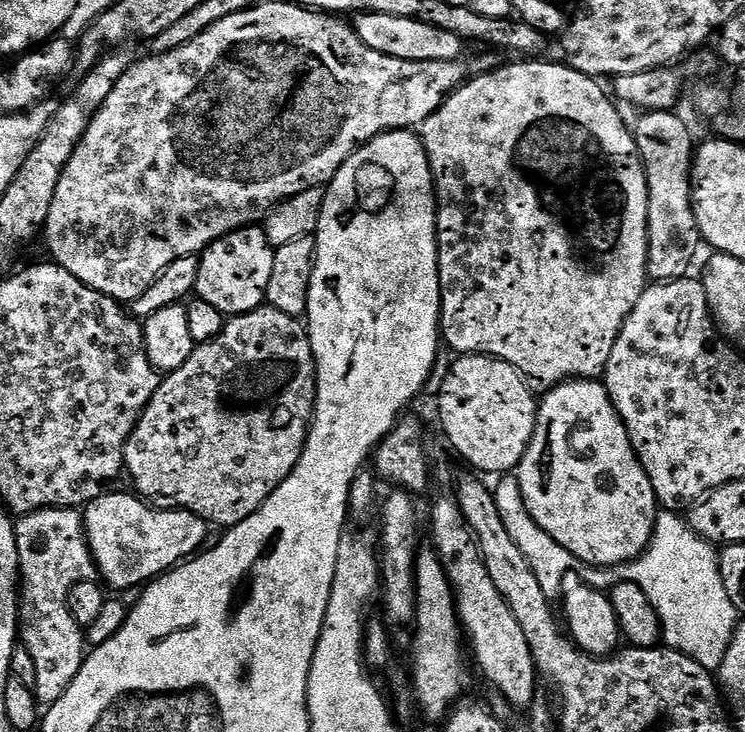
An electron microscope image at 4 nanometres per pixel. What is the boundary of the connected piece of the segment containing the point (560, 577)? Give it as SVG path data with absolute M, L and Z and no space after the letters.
M503 475L493 489L495 504L502 517L502 523L506 532L513 539L514 544L522 551L522 556L530 564L530 568L542 591L549 600L556 600L561 597L562 585L567 581L566 576L576 566L576 561L565 547L558 545L554 538L548 534L533 520L533 516L526 510L525 500L522 498L520 479L517 475Z

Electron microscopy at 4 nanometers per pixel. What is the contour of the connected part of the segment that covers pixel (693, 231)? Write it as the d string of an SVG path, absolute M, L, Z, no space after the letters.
M675 111L644 112L641 120L634 124L636 150L640 161L644 163L648 187L648 280L652 282L687 277L691 273L688 271L692 268L696 251L702 248L702 237L692 209L692 132L688 129L687 122L676 115Z

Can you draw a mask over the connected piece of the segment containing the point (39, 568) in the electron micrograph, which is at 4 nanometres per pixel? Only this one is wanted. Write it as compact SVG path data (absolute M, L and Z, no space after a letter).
M43 508L37 512L26 512L15 521L14 527L20 563L18 580L72 580L78 583L82 578L97 575L96 561L92 559L88 539L84 537L82 516L76 508Z

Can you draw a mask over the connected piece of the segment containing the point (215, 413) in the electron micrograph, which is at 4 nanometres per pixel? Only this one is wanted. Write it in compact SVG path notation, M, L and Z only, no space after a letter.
M261 306L243 312L241 316L233 316L225 323L223 332L204 344L193 347L190 358L182 362L175 370L167 373L161 379L156 393L145 406L132 436L124 444L122 453L122 468L132 479L132 484L137 493L147 503L161 510L183 510L192 512L209 525L221 524L221 529L233 528L242 523L250 514L257 512L268 501L268 495L274 491L286 477L292 473L294 466L304 453L304 441L308 439L308 430L316 407L316 363L312 347L308 341L308 329L295 316L287 316L282 310L269 306Z

